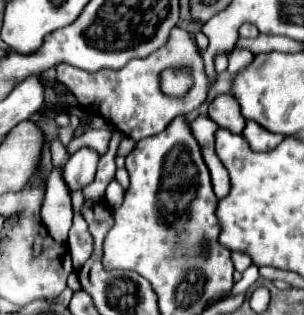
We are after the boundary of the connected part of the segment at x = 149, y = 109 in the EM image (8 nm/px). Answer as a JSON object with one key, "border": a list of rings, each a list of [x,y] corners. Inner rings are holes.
{"border":[[[177,27],[171,31],[171,37],[163,47],[159,47],[149,57],[131,59],[123,69],[117,71],[101,69],[89,73],[85,69],[61,63],[57,65],[57,77],[73,91],[73,95],[83,105],[83,109],[109,117],[111,125],[115,125],[115,129],[119,129],[125,137],[131,137],[133,141],[141,141],[145,137],[161,133],[179,115],[190,117],[194,113],[195,119],[198,116],[197,107],[205,101],[207,85],[209,85],[199,49],[193,45],[189,35]],[[169,67],[189,69],[193,85],[189,87],[185,97],[171,97],[159,89],[159,75]]]}

